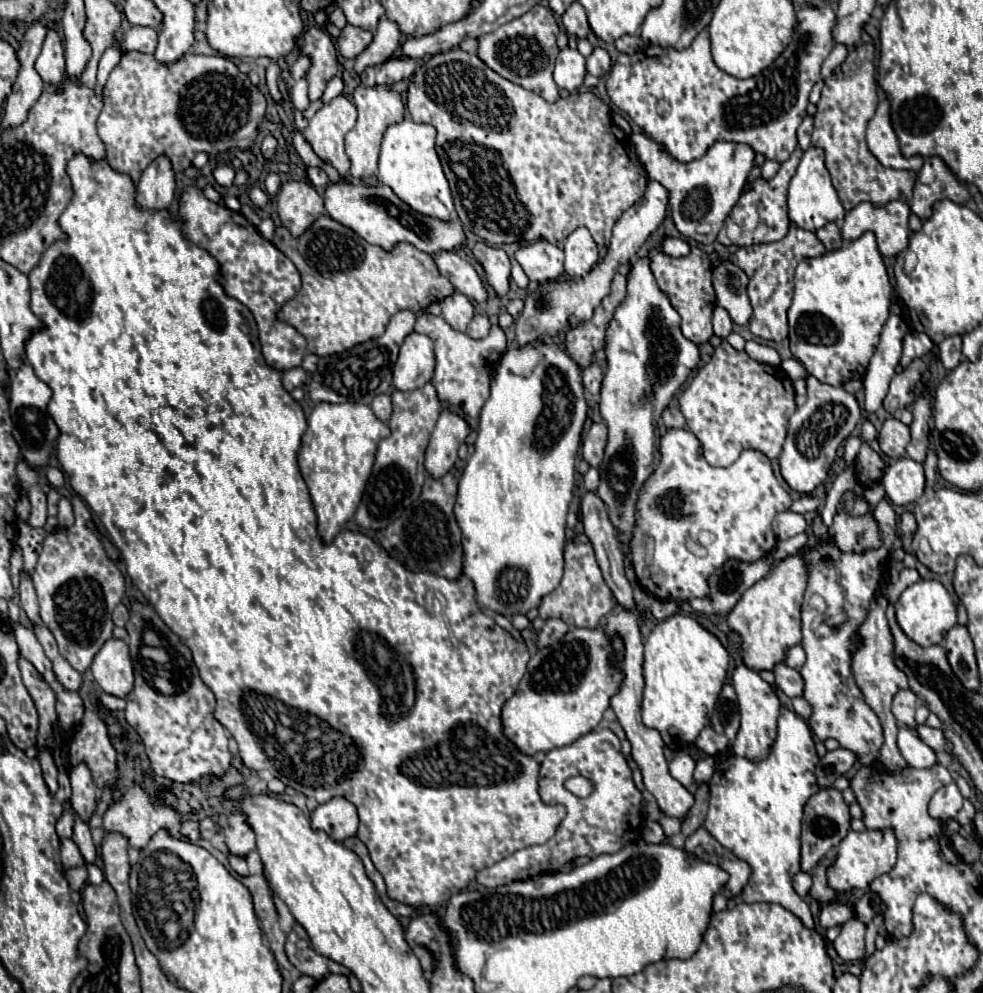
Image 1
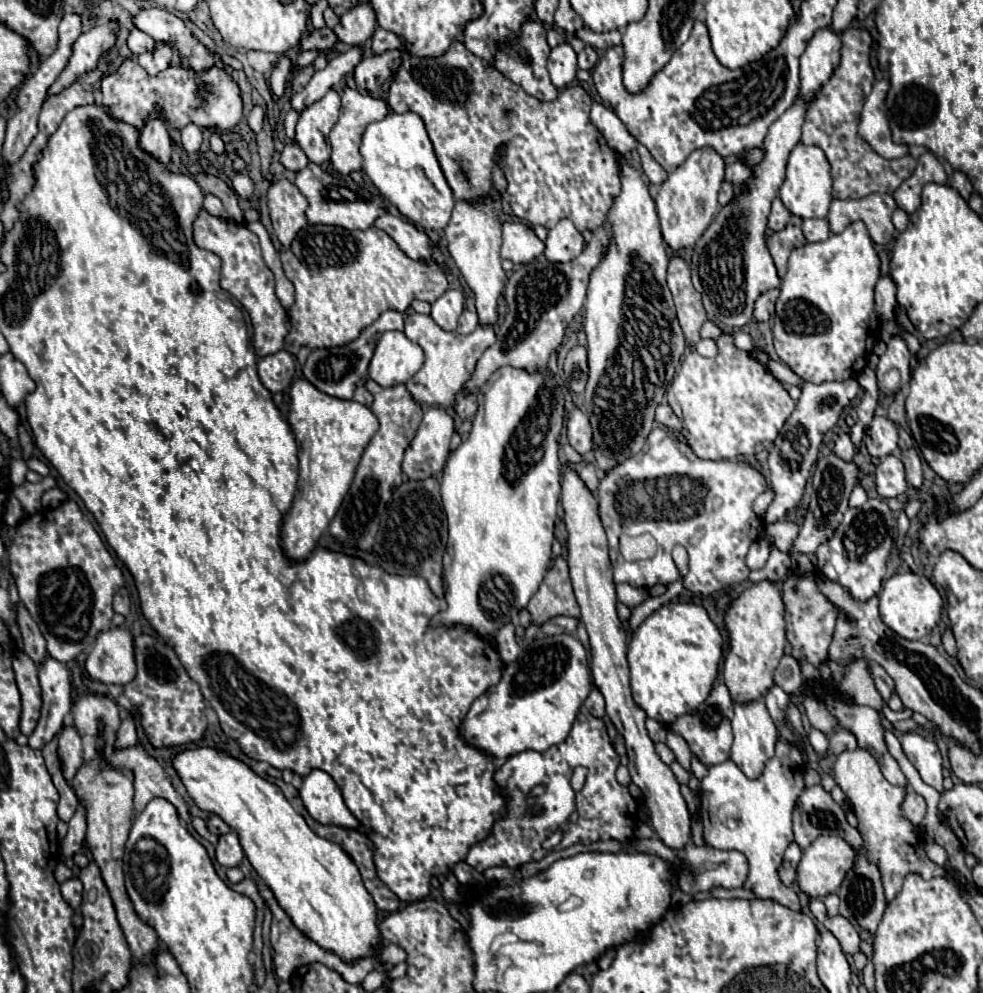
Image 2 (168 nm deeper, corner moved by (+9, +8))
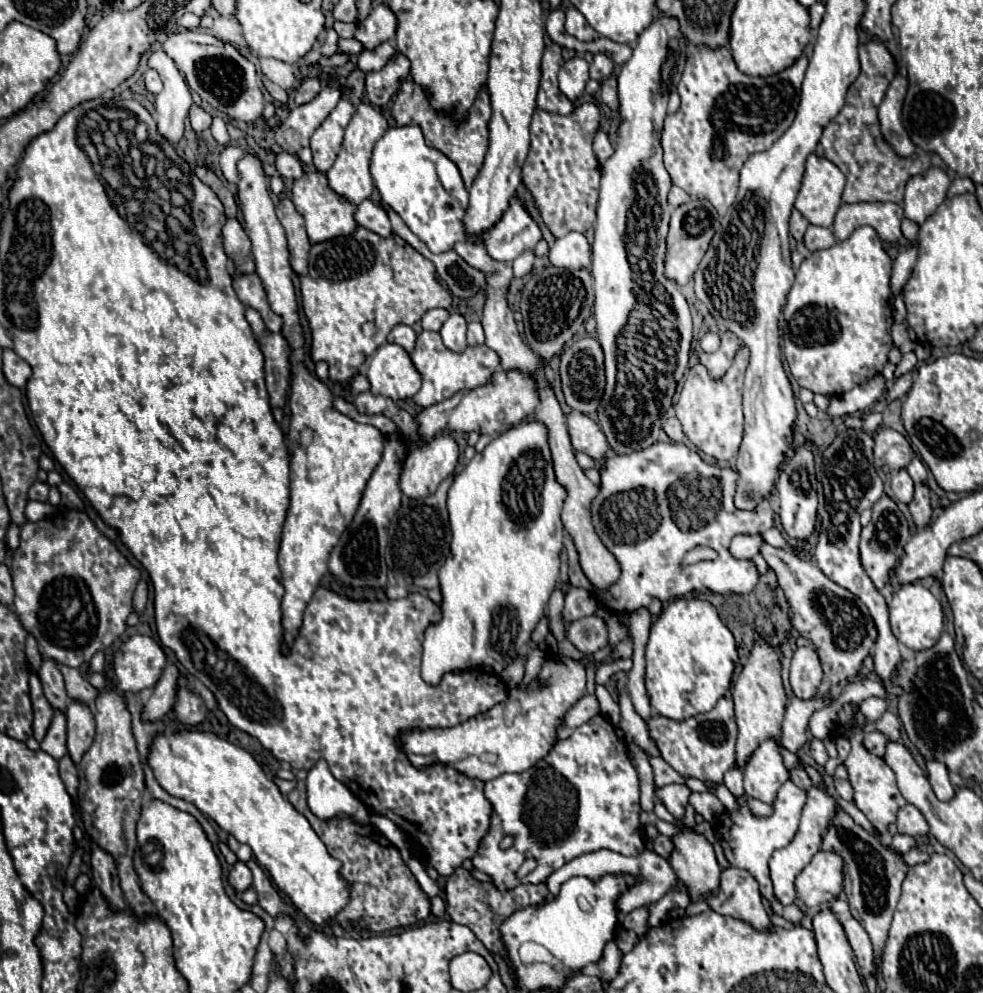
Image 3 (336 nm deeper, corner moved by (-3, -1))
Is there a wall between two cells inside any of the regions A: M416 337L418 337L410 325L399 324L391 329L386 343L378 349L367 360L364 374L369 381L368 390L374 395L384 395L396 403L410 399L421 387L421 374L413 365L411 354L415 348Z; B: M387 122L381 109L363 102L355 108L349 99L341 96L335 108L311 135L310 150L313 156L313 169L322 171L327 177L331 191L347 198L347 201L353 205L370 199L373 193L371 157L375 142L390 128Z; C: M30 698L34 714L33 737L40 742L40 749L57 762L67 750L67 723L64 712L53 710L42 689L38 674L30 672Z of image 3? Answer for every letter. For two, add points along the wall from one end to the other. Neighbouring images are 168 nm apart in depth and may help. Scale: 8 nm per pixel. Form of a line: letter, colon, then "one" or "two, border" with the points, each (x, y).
A: two, border (386, 343), (398, 344), (410, 355)
B: two, border (356, 108), (344, 128), (341, 145), (334, 161), (325, 173)
C: two, border (54, 710), (44, 737), (40, 742)

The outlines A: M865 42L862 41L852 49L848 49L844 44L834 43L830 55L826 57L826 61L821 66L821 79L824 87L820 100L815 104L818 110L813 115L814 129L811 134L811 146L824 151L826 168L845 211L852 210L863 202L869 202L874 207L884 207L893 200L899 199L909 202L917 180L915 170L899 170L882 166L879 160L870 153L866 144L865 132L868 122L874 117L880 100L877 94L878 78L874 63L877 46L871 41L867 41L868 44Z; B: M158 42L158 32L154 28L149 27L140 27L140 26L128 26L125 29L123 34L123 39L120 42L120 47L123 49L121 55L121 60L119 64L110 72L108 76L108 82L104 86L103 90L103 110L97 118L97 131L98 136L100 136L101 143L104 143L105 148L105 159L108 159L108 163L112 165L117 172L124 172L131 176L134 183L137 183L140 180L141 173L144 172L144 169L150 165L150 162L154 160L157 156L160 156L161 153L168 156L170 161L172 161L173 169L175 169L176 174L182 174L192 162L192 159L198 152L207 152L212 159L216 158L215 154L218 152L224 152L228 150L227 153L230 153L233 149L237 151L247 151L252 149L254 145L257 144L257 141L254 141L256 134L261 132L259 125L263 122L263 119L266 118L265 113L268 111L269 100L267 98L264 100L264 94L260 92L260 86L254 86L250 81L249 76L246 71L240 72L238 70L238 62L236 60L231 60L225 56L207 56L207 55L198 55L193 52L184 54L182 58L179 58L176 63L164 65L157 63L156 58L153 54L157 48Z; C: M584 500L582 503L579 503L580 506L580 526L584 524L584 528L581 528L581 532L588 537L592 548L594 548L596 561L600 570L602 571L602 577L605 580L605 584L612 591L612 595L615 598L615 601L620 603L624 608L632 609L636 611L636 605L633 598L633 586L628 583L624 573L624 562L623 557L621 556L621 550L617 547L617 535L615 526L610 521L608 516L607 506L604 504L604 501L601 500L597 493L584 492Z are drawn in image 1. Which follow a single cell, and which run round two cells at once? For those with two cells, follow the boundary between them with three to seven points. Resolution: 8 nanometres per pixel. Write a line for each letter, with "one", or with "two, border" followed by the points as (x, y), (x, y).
A: two, border (849, 49), (844, 59), (822, 80)
B: two, border (123, 50), (137, 50), (152, 55)
C: one

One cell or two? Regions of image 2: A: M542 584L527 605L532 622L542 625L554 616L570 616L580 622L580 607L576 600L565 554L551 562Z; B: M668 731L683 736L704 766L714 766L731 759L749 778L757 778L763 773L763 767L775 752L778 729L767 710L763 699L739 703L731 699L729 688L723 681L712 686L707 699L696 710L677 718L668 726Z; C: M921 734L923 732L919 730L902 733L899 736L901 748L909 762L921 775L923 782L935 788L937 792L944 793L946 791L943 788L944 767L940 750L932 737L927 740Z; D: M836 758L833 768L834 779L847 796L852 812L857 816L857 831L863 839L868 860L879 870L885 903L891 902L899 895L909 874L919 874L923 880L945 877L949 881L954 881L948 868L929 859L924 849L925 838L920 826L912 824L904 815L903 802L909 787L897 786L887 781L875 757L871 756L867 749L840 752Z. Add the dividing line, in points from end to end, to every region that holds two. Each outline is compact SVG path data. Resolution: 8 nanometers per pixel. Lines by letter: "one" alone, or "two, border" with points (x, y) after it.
A: one
B: two, border (734, 702), (733, 715), (730, 720), (732, 734), (729, 749), (730, 758)
C: one
D: one

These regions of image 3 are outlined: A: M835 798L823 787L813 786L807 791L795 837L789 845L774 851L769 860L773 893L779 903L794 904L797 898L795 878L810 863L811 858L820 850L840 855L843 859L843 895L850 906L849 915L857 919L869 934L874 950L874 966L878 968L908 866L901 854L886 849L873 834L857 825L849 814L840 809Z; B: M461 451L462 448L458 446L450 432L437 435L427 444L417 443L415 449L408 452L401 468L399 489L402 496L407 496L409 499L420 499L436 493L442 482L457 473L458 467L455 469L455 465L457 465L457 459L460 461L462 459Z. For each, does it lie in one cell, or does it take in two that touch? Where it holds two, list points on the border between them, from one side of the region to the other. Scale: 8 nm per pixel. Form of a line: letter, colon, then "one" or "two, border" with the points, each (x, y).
A: two, border (840, 809), (835, 813), (834, 818), (823, 834), (821, 849)
B: one

